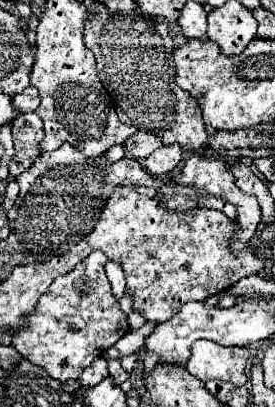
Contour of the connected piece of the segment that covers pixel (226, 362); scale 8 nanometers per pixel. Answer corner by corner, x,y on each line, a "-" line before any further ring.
198,340
192,344
186,370
202,382
226,380
236,386
244,386
248,358
250,350
244,346
218,346
210,340

